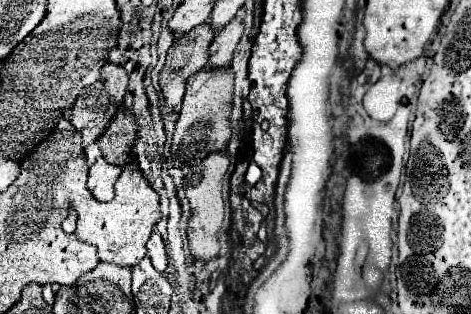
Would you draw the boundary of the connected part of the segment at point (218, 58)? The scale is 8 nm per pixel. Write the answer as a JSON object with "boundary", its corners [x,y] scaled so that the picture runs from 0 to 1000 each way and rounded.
{"boundary":[[[493,61],[467,105],[459,105],[454,131],[442,150],[442,213],[446,220],[480,220],[493,194],[493,169],[514,118],[518,73],[510,61]]]}

